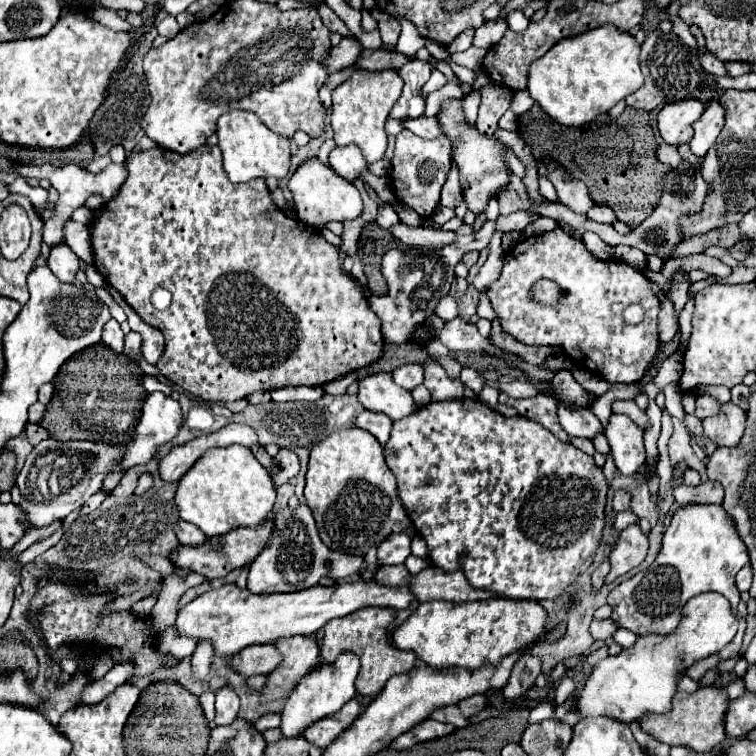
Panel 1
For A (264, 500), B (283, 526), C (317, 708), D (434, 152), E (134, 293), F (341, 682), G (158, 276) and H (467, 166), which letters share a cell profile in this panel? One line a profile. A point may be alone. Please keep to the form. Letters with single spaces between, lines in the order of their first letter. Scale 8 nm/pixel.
A
B
C F
D
E G
H

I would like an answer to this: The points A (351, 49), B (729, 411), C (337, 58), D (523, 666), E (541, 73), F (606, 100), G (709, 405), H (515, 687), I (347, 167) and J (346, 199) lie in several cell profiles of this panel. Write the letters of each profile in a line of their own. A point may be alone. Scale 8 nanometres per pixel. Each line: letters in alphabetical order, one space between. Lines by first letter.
A C
B
D H
E F
G
I
J

